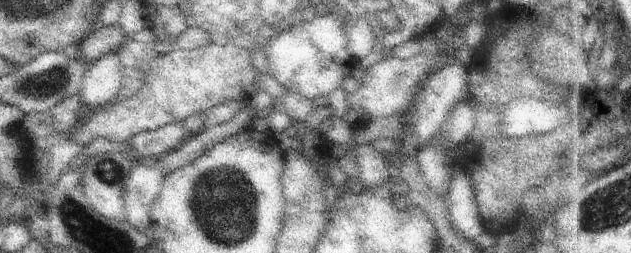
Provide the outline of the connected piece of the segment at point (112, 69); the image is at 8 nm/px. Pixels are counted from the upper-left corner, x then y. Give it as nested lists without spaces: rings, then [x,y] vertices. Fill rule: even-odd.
[[[118,52],[105,54],[100,60],[87,64],[80,98],[84,100],[88,113],[114,102],[122,90],[122,80],[124,68]]]

